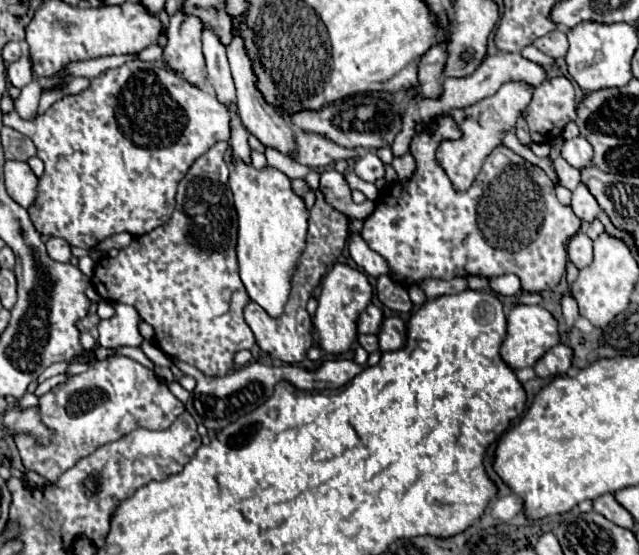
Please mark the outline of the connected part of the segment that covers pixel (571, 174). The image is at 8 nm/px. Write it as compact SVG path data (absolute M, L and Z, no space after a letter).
M555 157L553 159L553 167L555 167L555 173L557 173L557 183L569 191L575 191L575 187L581 183L581 177L579 177L579 169L571 167L563 157Z

